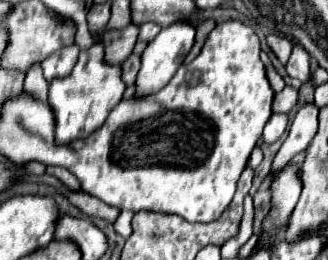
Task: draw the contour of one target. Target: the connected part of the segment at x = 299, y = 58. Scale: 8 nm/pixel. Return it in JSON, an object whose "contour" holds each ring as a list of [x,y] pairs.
{"contour":[[[296,43],[294,49],[292,49],[290,61],[286,63],[286,73],[290,77],[294,77],[294,79],[300,79],[302,83],[308,81],[308,75],[310,75],[310,53],[300,43]]]}

